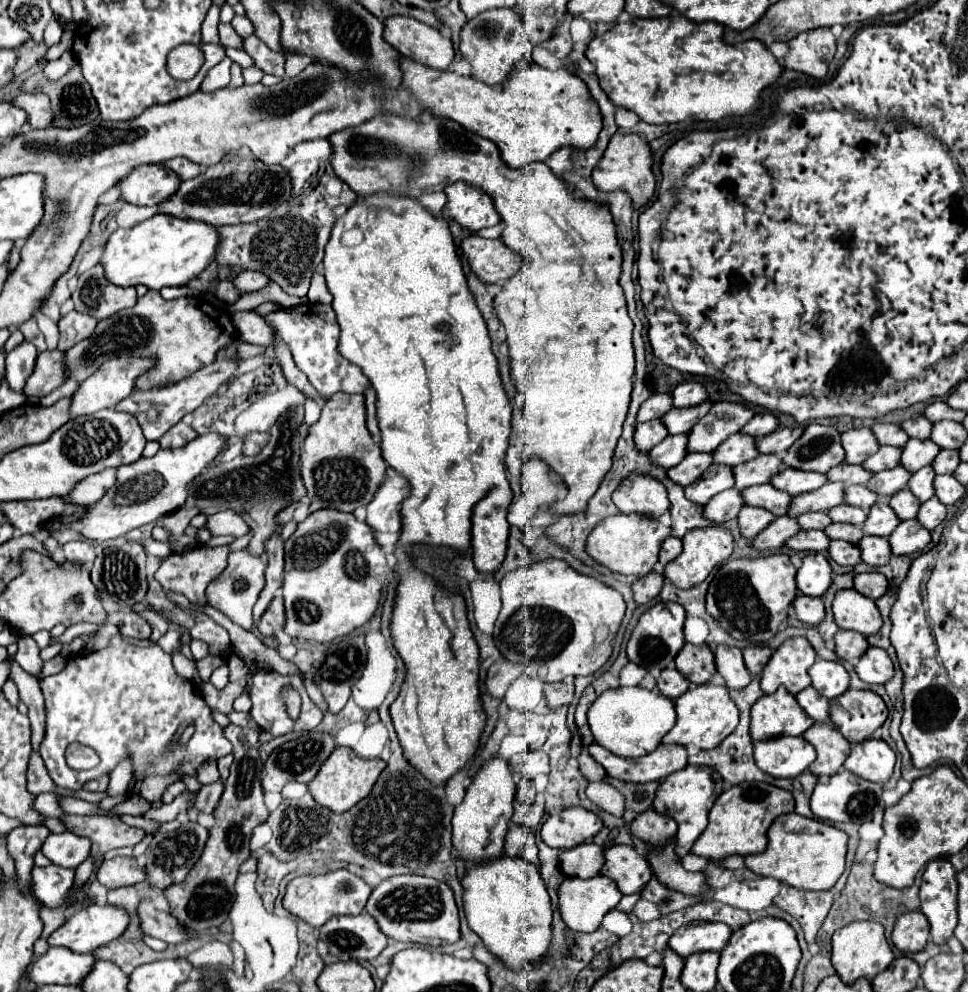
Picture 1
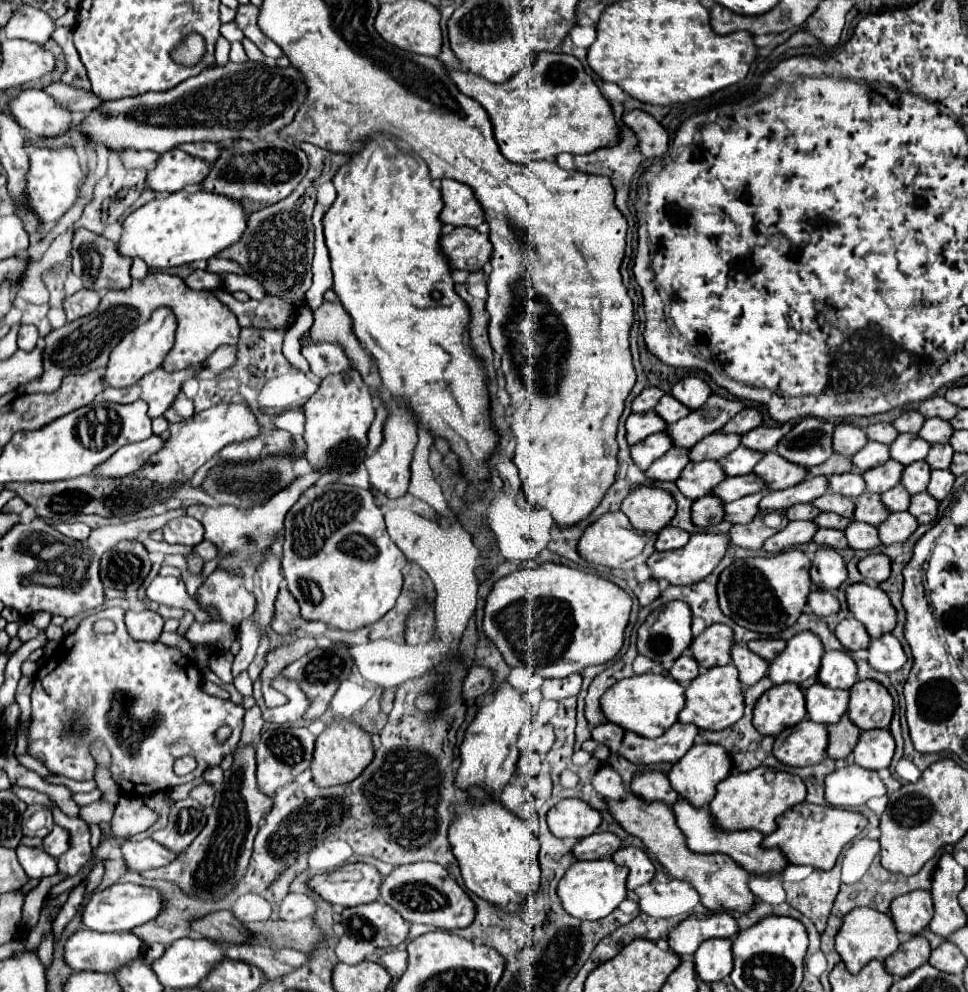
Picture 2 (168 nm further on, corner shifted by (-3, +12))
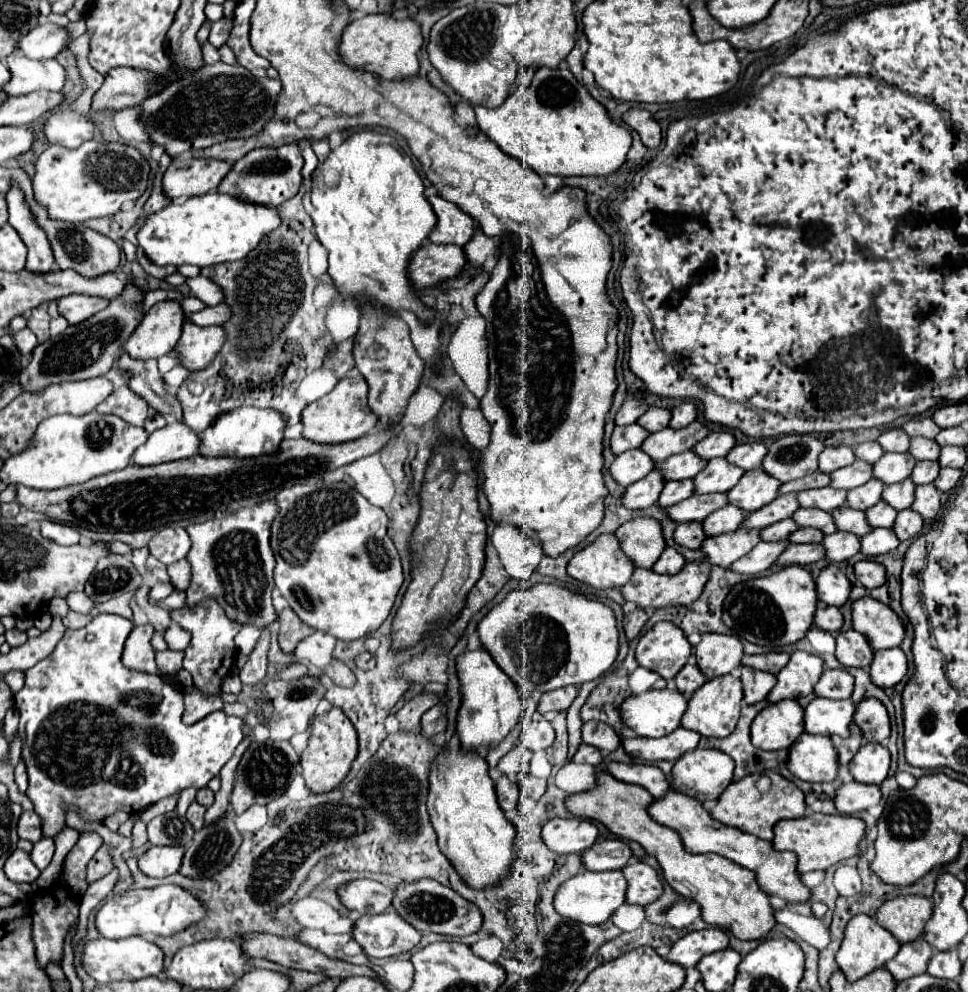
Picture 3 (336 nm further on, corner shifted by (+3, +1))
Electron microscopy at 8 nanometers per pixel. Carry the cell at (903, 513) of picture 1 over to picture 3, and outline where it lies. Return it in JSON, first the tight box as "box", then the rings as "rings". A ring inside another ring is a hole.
{"box":[866,502,896,528],"rings":[[[878,502],[872,508],[866,510],[866,520],[872,528],[892,528],[894,520],[896,520],[896,510],[890,508],[886,502]]]}

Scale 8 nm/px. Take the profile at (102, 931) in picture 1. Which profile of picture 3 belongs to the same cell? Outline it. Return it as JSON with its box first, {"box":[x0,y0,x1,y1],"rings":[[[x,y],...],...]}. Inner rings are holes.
{"box":[96,884,208,938],"rings":[[[164,884],[156,888],[142,888],[142,890],[126,890],[108,898],[98,914],[96,926],[104,938],[126,938],[126,936],[172,936],[178,934],[194,924],[198,924],[208,914],[206,906],[188,890]]]}

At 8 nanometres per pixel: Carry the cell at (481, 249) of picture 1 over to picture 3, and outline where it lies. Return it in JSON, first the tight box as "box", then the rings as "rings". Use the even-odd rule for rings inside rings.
{"box":[408,242,466,288],"rings":[[[424,242],[408,262],[408,278],[414,288],[432,288],[458,276],[466,264],[464,250],[452,244]]]}

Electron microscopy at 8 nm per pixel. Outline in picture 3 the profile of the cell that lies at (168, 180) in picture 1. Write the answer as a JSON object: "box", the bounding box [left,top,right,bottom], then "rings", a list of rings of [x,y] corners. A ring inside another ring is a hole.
{"box":[162,158,230,200],"rings":[[[174,158],[162,180],[164,192],[172,200],[214,192],[230,166],[230,162],[216,158]]]}

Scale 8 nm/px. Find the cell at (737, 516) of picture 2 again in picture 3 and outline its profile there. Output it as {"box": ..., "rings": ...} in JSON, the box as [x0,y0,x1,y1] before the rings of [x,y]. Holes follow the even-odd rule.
{"box":[704,506,744,536],"rings":[[[724,506],[724,508],[718,508],[714,510],[704,522],[704,534],[706,536],[718,536],[718,534],[726,534],[726,532],[734,532],[740,528],[744,520],[744,512],[736,506]]]}

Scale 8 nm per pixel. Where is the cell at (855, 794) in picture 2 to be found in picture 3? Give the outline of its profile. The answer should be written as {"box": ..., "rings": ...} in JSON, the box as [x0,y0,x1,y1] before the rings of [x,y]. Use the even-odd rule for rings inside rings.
{"box":[836,782,882,814],"rings":[[[850,782],[836,792],[836,808],[842,814],[856,814],[876,806],[880,798],[882,798],[882,792],[878,786]]]}

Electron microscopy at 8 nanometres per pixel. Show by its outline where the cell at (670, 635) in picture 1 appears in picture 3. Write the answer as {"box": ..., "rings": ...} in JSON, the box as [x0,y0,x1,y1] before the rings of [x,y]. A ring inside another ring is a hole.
{"box":[636,622,692,680],"rings":[[[658,622],[640,638],[636,646],[636,660],[640,666],[668,680],[682,670],[690,652],[692,646],[678,626],[672,622]]]}

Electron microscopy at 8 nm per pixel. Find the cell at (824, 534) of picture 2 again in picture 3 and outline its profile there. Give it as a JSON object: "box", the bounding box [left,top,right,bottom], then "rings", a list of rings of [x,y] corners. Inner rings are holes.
{"box":[774,544,824,566],"rings":[[[788,544],[786,550],[780,554],[780,558],[776,558],[774,566],[790,566],[790,564],[804,566],[824,558],[822,554],[824,554],[822,544]]]}

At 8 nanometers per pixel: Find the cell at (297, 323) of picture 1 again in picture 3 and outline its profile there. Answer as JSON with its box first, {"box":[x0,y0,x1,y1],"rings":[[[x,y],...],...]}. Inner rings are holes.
{"box":[186,276,222,306],"rings":[[[194,276],[194,278],[186,278],[188,288],[192,290],[192,294],[202,300],[206,306],[216,306],[218,302],[222,302],[222,290],[204,276]]]}

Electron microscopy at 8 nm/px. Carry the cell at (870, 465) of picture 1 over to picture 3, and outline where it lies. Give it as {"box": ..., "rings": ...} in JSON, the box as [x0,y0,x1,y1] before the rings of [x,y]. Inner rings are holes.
{"box":[830,460,872,490],"rings":[[[856,460],[854,464],[840,468],[830,474],[830,488],[836,490],[852,490],[856,486],[866,484],[872,478],[872,464]]]}

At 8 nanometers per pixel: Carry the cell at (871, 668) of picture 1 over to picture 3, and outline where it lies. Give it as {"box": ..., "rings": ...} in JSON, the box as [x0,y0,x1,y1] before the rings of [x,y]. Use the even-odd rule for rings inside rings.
{"box":[870,648,908,688],"rings":[[[900,648],[876,650],[874,662],[870,666],[870,676],[880,688],[896,686],[908,672],[906,654]]]}

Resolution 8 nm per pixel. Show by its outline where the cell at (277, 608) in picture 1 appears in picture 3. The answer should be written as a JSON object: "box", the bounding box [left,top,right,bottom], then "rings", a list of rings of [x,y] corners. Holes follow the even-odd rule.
{"box":[278,608,314,654],"rings":[[[292,608],[282,610],[282,612],[278,614],[278,622],[280,622],[278,642],[280,642],[282,652],[286,652],[286,654],[292,654],[294,648],[296,648],[296,644],[314,632],[310,626],[306,626],[306,624],[294,614]]]}

